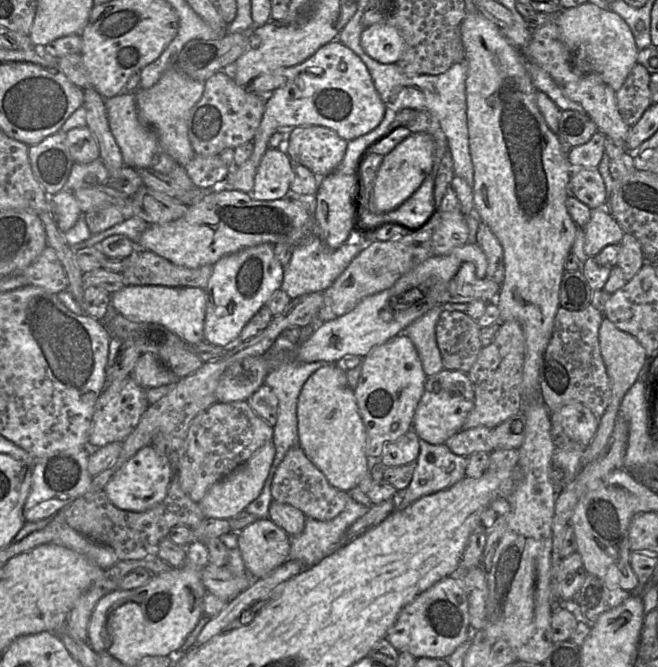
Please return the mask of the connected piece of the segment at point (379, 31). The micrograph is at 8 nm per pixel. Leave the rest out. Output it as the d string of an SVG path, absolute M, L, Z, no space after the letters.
M374 24L365 28L360 43L367 55L383 64L396 64L404 50L399 31L387 24Z

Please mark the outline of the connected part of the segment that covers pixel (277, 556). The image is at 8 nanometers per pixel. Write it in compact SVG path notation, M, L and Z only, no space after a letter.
M269 518L258 519L238 534L247 572L262 579L289 560L291 537Z

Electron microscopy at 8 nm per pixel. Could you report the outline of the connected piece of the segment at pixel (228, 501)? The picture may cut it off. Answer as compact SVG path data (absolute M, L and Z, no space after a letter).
M270 440L240 467L212 485L198 503L205 518L231 519L245 511L247 505L261 494L274 457L275 446L273 440Z

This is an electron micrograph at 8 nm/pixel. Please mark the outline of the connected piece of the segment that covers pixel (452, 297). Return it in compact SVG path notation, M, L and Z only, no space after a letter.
M463 263L444 291L444 303L469 304L476 300L494 302L501 285L489 278L478 279L473 263Z

